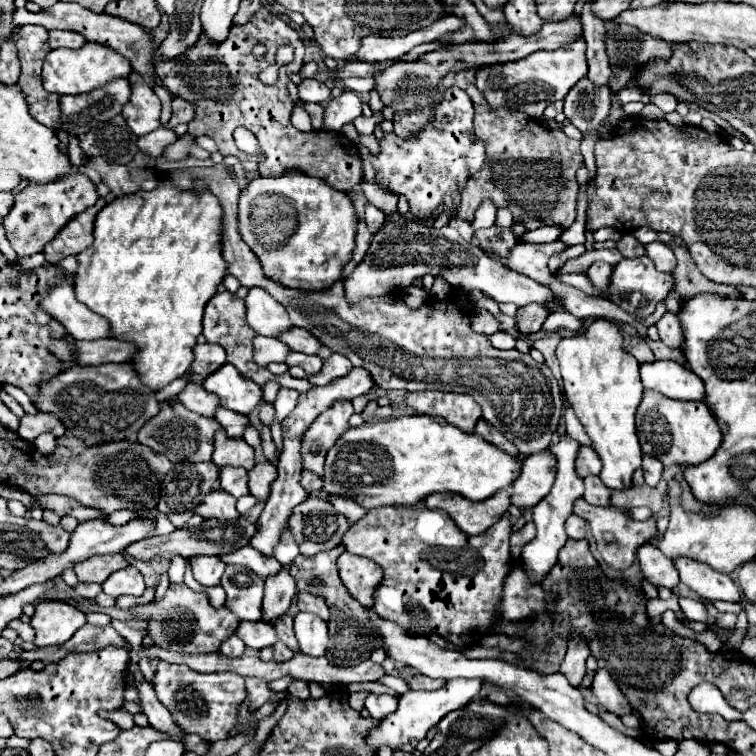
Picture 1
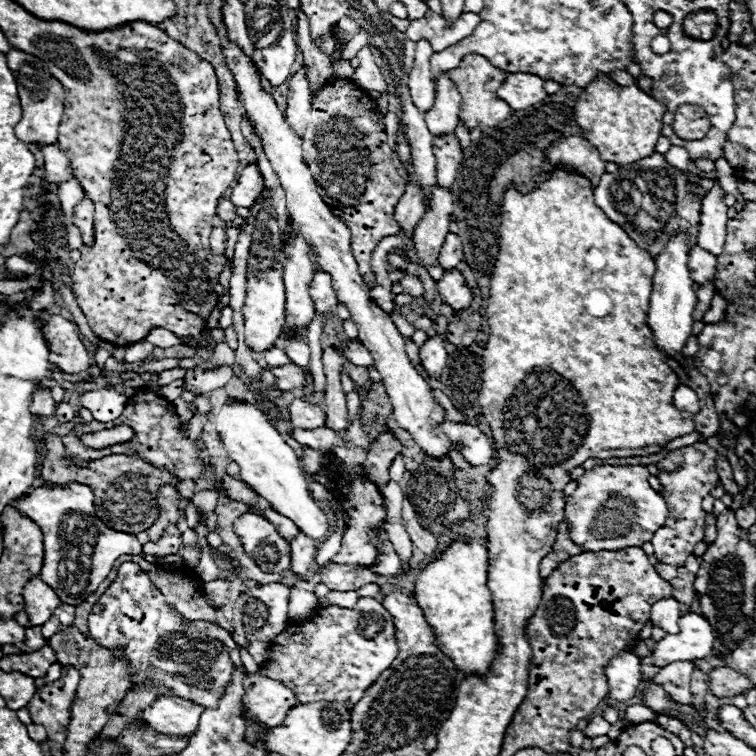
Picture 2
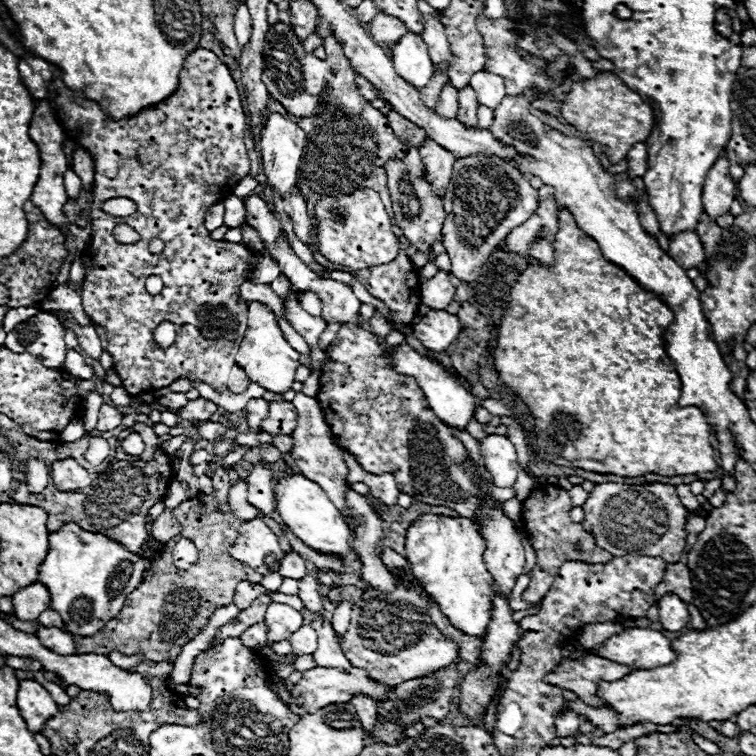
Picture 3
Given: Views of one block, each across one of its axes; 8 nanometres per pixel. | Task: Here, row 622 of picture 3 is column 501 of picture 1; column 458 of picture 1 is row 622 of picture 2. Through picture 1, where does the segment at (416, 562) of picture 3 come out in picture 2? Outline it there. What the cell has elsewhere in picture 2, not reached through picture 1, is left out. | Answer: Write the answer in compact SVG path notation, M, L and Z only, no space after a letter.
M454 540L440 558L426 564L416 576L414 598L436 632L438 646L466 674L486 674L498 650L494 632L494 602L488 590L488 544Z

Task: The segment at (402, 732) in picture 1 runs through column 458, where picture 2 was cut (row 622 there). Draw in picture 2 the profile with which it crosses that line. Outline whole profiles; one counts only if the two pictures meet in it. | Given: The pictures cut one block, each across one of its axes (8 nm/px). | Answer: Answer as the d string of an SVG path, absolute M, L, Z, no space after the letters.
M694 612L680 616L680 634L666 634L652 650L654 666L664 668L678 660L696 660L712 654L714 630L710 622Z

